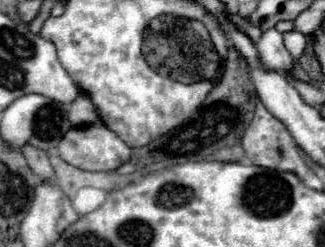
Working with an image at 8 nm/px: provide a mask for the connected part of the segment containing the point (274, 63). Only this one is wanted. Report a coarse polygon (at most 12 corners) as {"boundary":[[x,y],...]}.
{"boundary":[[263,32],[257,52],[269,72],[291,72],[295,60],[281,32]]}

